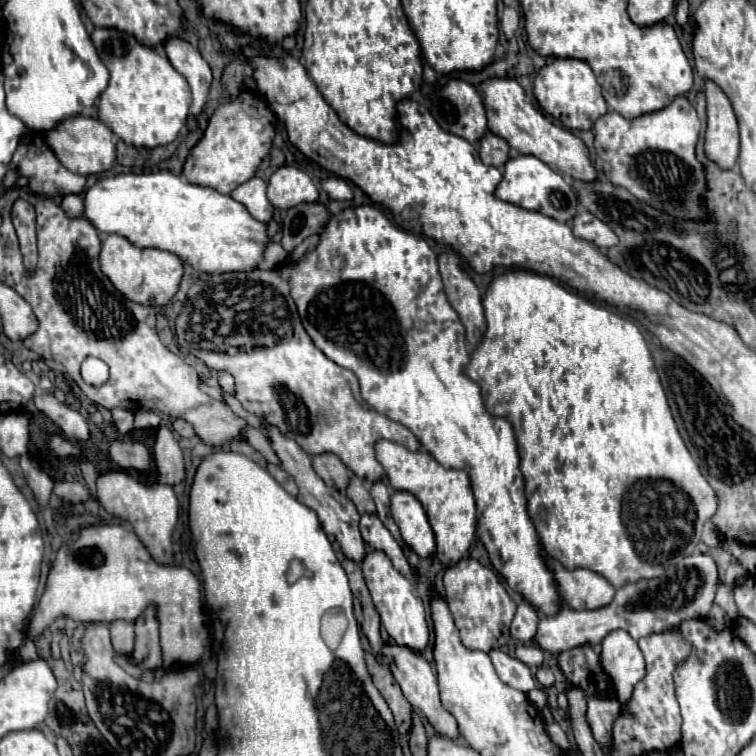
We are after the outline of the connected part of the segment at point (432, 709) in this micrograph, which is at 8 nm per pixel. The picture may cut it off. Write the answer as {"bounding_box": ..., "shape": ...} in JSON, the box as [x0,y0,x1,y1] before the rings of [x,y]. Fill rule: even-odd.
{"bounding_box":[382,644,460,740],"shape":[[[384,644],[382,648],[382,654],[384,658],[388,660],[390,664],[390,670],[392,670],[392,676],[394,680],[398,682],[398,686],[402,688],[406,700],[422,714],[428,718],[428,722],[434,726],[434,730],[442,736],[448,736],[452,740],[460,740],[460,730],[458,730],[458,724],[456,724],[456,718],[442,708],[440,704],[440,696],[438,696],[438,682],[436,682],[436,672],[432,670],[432,666],[418,654],[418,652],[412,652],[410,648],[402,648],[402,646],[396,646],[396,644]]]}

